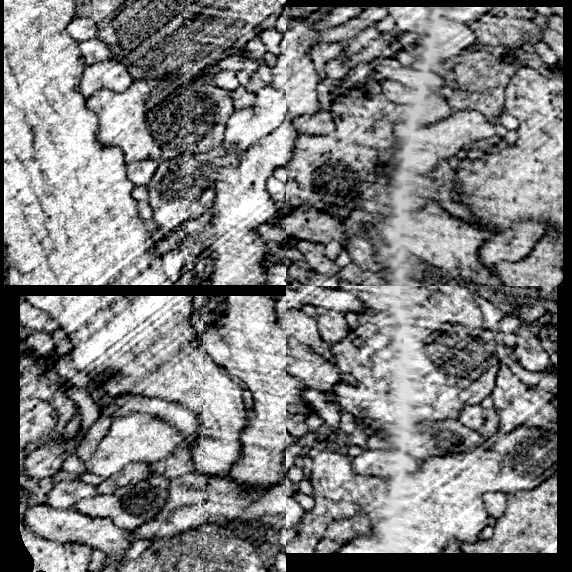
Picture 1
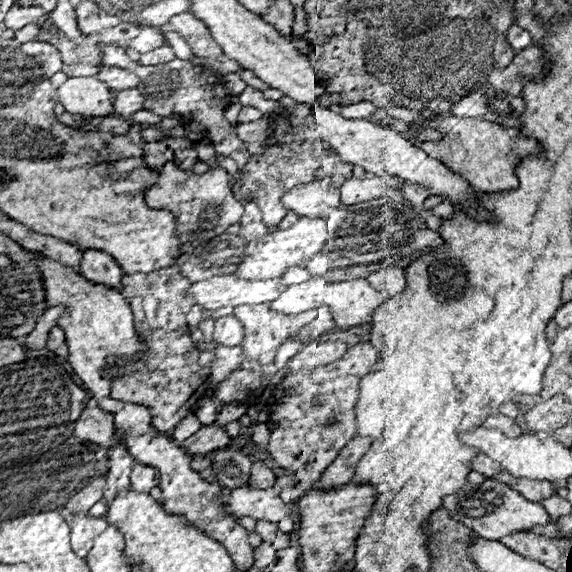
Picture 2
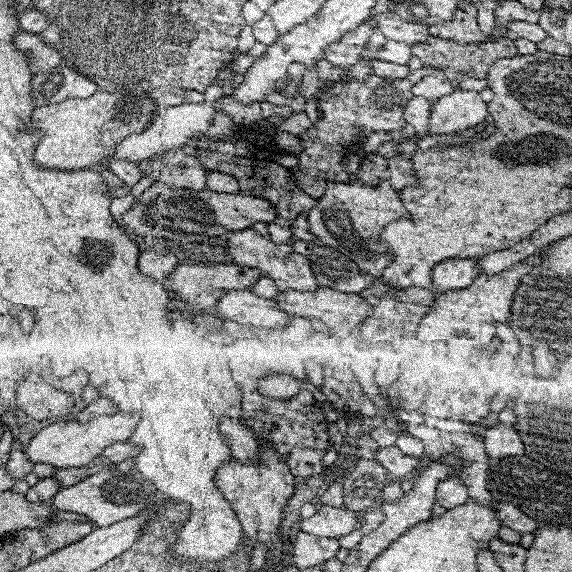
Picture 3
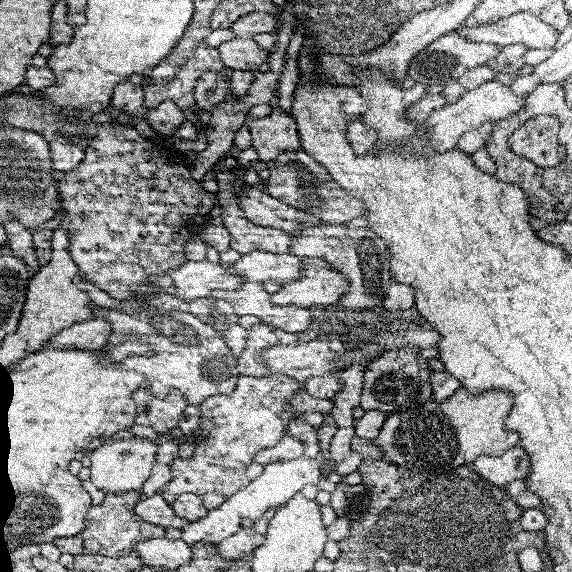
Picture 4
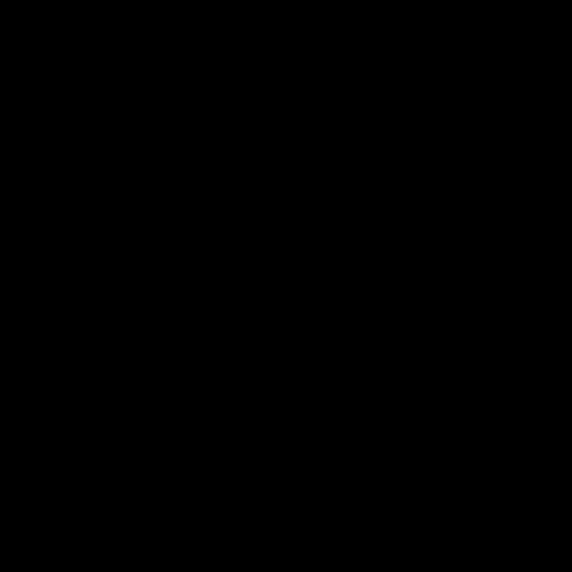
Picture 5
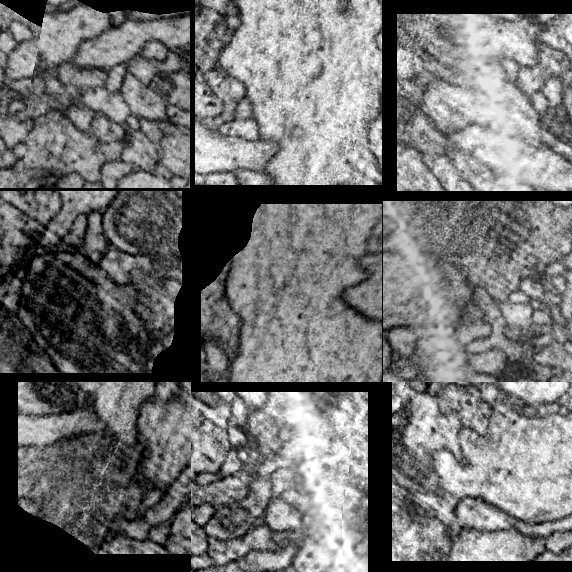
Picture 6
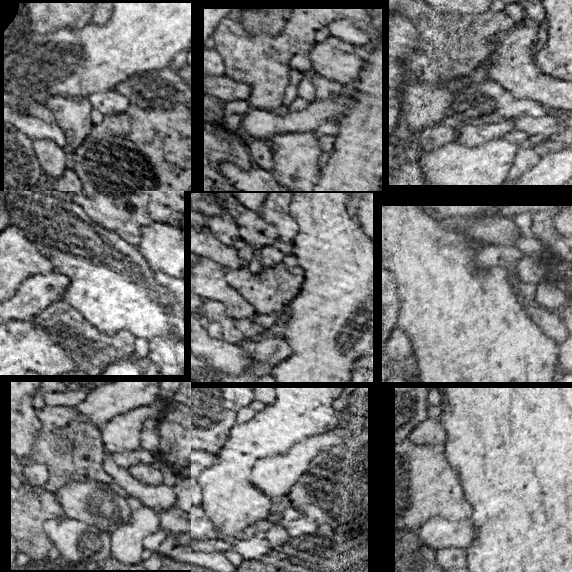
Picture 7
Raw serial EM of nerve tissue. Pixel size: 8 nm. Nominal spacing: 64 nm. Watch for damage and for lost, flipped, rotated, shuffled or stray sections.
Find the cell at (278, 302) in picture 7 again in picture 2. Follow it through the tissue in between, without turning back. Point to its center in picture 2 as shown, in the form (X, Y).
(351, 302)

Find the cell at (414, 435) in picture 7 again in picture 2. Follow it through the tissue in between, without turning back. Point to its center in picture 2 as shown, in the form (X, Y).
(413, 194)

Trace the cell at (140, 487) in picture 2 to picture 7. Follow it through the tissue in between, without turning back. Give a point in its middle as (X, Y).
(208, 61)

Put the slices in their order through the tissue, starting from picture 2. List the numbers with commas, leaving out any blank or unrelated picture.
2, 3, 6, 4, 1, 7

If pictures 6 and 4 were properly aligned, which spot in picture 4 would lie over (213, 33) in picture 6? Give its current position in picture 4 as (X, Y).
(553, 204)

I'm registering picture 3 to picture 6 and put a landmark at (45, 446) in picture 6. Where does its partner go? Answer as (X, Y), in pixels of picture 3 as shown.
(144, 543)

